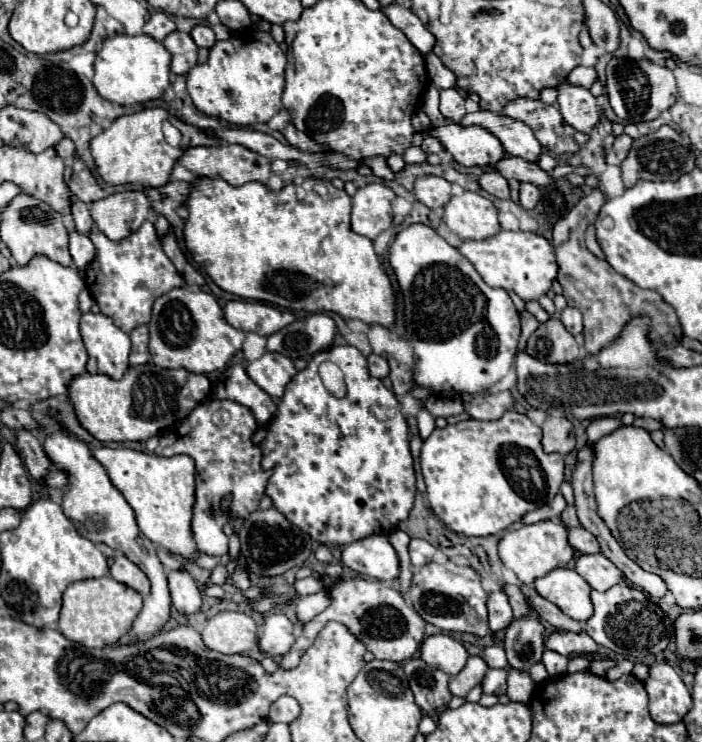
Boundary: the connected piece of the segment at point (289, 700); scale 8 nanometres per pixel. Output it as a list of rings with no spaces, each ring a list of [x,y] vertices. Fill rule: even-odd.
[[[279,697],[273,705],[271,705],[271,713],[267,717],[269,723],[291,723],[299,717],[301,709],[299,703],[293,697]]]

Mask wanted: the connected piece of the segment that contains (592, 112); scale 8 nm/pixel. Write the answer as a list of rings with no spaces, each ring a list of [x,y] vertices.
[[[569,83],[557,85],[557,91],[559,91],[557,105],[563,119],[577,131],[589,133],[601,119],[597,99],[591,95],[591,91]]]

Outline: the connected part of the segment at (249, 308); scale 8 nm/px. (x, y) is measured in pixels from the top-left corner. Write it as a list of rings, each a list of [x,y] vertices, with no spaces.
[[[229,301],[225,305],[225,319],[245,333],[253,331],[267,337],[293,323],[293,313],[259,301]]]

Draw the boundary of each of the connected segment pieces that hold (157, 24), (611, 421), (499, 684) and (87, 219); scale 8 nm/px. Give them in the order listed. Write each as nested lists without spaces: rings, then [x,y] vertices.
[[[155,11],[155,13],[149,17],[149,21],[145,23],[143,33],[151,35],[151,37],[157,39],[157,41],[163,41],[163,39],[165,39],[171,31],[175,31],[175,29],[177,29],[177,25],[175,25],[175,21],[173,21],[173,17],[171,17],[169,13]]]
[[[615,417],[593,419],[591,425],[587,427],[587,443],[589,443],[589,445],[595,445],[601,437],[609,435],[609,433],[615,431],[619,425],[621,425],[621,423],[619,423],[619,419],[615,419]]]
[[[489,669],[483,679],[483,693],[505,695],[505,669]]]
[[[75,199],[75,201],[71,201],[71,213],[73,213],[73,221],[75,221],[77,231],[87,235],[93,229],[93,219],[91,219],[91,215],[87,211],[87,205],[83,201]]]

